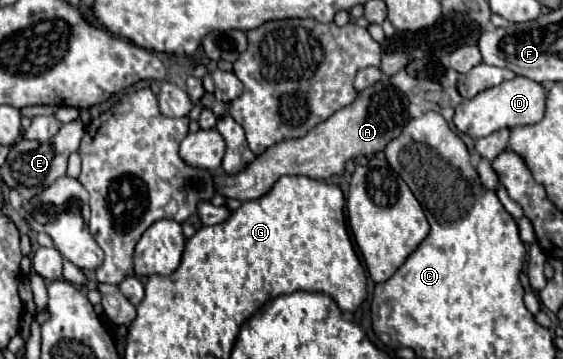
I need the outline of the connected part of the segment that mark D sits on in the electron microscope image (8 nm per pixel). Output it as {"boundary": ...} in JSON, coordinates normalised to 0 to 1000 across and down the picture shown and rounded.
{"boundary":[[[911,214],[908,226],[897,226],[883,242],[861,248],[840,276],[822,281],[808,304],[808,348],[819,370],[837,376],[840,387],[865,382],[876,365],[886,365],[893,354],[918,354],[918,348],[943,348],[964,331],[968,315],[968,253],[972,242],[964,231],[954,231],[940,214]]]}

